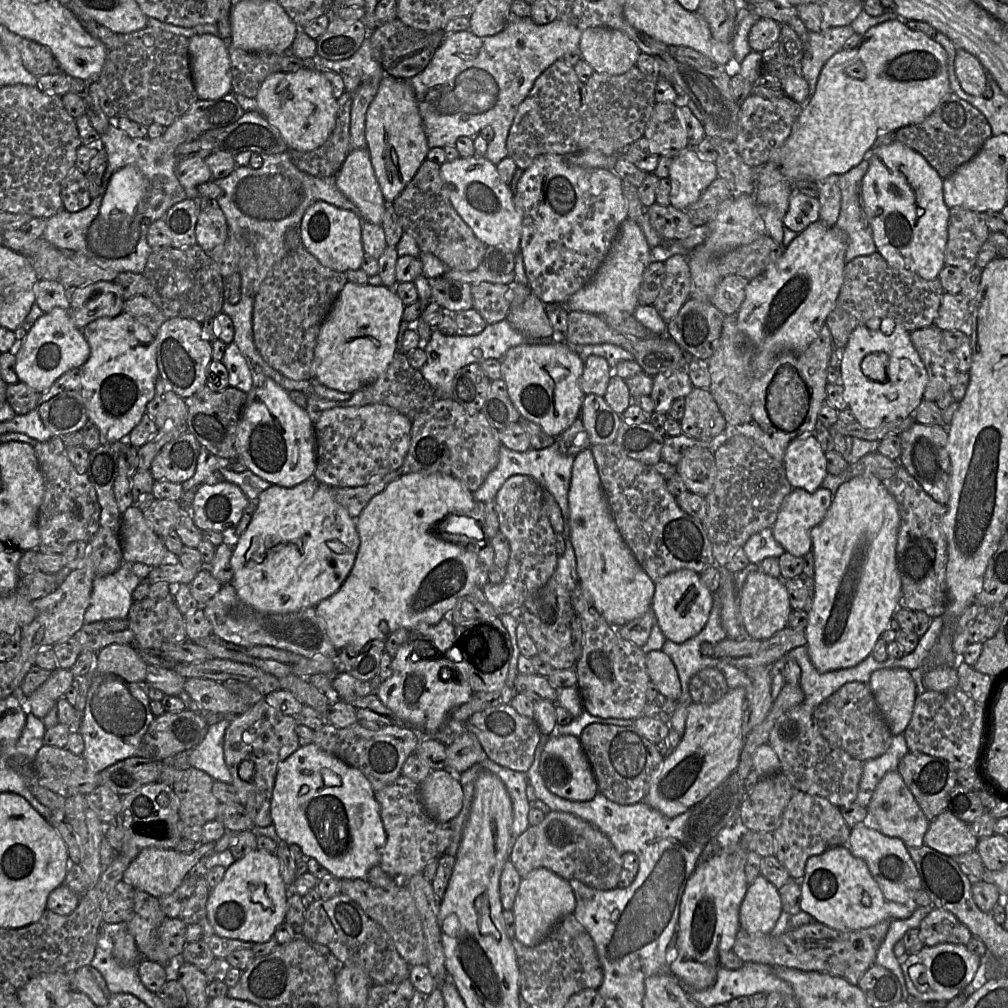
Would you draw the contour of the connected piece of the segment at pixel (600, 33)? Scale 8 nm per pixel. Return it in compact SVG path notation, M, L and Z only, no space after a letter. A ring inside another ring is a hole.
M590 27L583 30L579 49L582 59L595 72L609 75L620 75L635 67L641 53L628 35L606 27Z

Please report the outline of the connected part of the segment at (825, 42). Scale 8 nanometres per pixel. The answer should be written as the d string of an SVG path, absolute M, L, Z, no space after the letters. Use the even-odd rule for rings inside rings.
M853 25L834 27L823 32L808 31L808 41L802 59L801 75L807 81L810 97L814 94L820 73L826 62L843 50L846 41L855 34Z

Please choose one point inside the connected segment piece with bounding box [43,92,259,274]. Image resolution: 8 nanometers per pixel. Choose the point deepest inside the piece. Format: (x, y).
(139, 185)

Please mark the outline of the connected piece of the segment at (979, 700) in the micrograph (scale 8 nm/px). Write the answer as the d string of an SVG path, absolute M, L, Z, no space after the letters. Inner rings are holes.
M959 661L955 670L958 675L958 688L977 704L987 706L993 691L996 675L989 676L978 672L963 661Z

